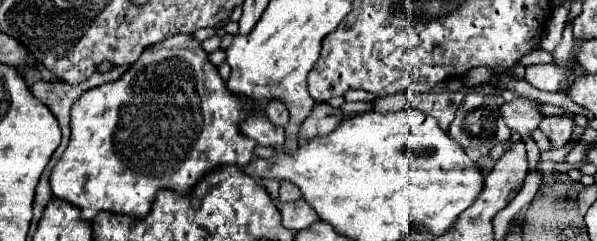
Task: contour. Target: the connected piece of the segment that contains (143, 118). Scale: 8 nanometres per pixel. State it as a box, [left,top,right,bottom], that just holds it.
[49,34,257,222]

